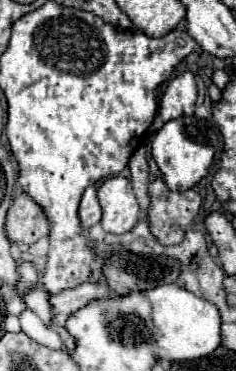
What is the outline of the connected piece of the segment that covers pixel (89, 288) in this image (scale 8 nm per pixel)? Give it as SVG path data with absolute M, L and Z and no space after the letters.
M85 283L79 285L77 289L67 289L65 293L59 295L51 295L49 301L53 305L53 315L55 321L67 321L75 311L83 309L85 305L89 305L91 301L99 301L99 299L107 299L111 295L109 285L103 283Z

